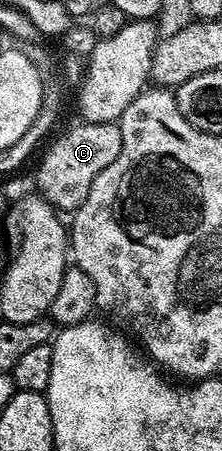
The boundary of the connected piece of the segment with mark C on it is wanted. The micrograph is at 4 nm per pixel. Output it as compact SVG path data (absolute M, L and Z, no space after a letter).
M84 122L71 126L60 138L50 139L51 147L43 154L35 170L35 186L38 197L44 198L56 211L74 212L89 196L93 180L117 160L121 153L121 128L118 122Z

